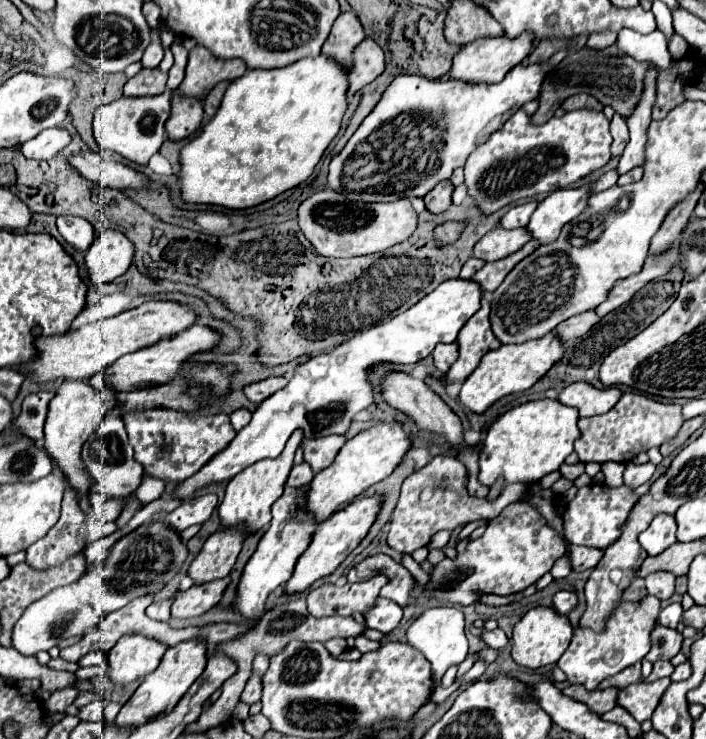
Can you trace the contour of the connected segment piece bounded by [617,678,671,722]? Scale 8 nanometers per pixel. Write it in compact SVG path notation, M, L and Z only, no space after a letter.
M669 678L657 680L657 682L637 682L631 684L627 688L623 688L617 696L617 704L627 708L627 712L631 712L631 716L639 722L645 722L651 718L653 710L657 708L663 692L667 690L667 686L671 684Z

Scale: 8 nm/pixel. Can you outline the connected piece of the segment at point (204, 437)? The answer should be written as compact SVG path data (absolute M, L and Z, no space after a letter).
M153 408L145 412L125 414L123 422L129 434L129 442L135 450L135 460L139 460L139 464L145 468L147 476L161 478L165 482L187 480L187 476L199 472L207 460L227 448L227 444L235 438L235 430L227 414L189 418L185 412Z

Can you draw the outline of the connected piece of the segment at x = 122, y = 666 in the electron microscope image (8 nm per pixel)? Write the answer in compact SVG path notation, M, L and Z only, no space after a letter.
M141 634L123 636L109 652L111 680L129 684L151 674L159 666L165 650L167 646L159 640L145 638Z

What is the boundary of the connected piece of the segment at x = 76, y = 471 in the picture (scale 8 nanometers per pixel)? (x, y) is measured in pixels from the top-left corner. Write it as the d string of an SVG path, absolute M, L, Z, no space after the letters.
M67 380L61 384L59 392L49 404L49 414L44 425L43 446L67 484L75 488L79 496L79 508L83 512L89 512L91 502L89 502L89 490L91 490L91 478L83 470L83 460L81 460L81 446L85 444L87 436L91 436L99 424L103 422L103 414L109 412L115 406L115 390L97 390L89 386L87 380Z

